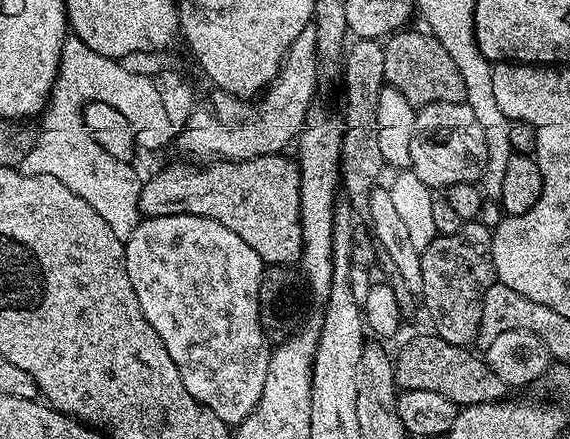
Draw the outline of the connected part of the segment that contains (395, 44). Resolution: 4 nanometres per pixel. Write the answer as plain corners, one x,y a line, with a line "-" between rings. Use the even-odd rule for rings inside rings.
411,27
390,34
385,38
384,75
389,88
400,91
408,103
415,107
432,103
463,103
466,97
466,77
447,46
442,45
429,32
417,33

